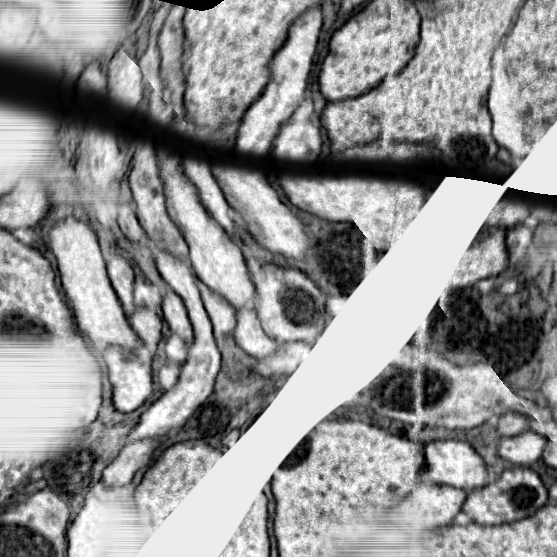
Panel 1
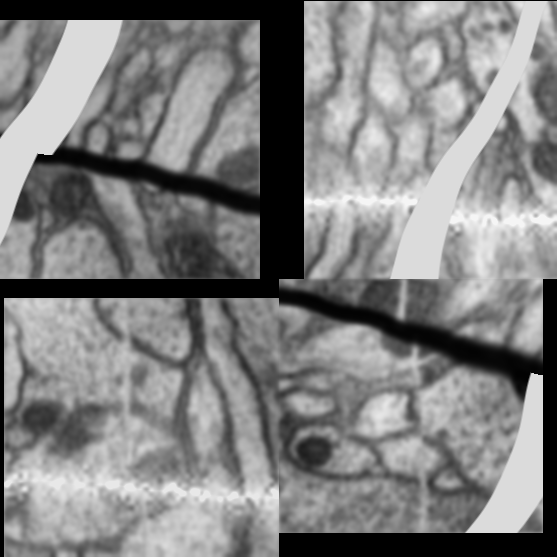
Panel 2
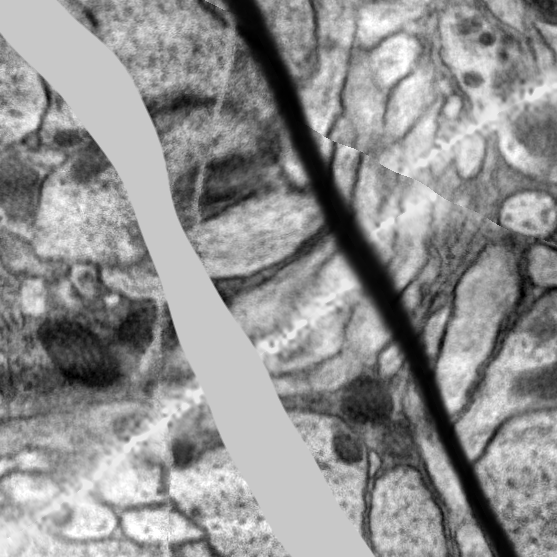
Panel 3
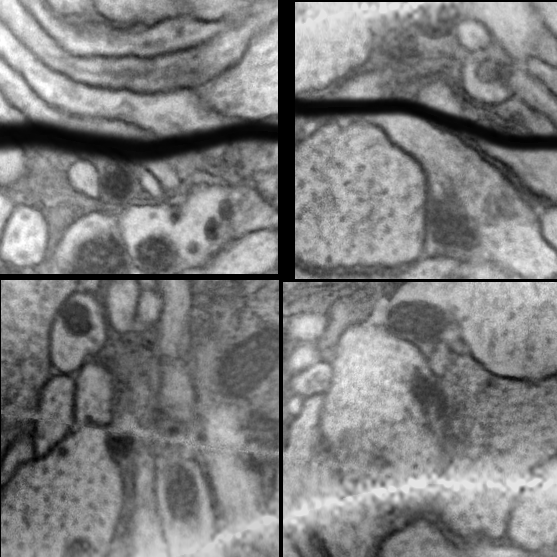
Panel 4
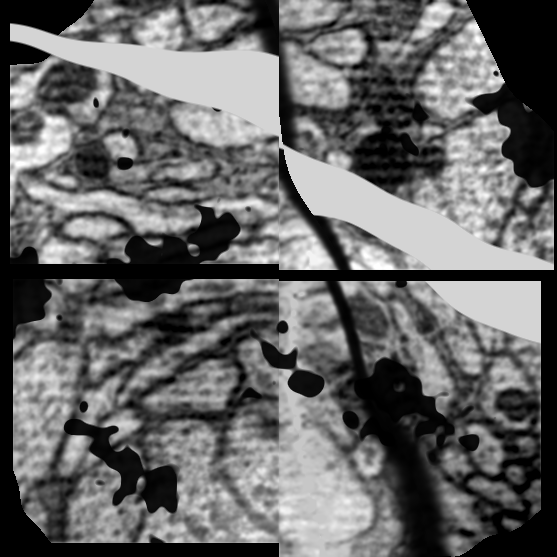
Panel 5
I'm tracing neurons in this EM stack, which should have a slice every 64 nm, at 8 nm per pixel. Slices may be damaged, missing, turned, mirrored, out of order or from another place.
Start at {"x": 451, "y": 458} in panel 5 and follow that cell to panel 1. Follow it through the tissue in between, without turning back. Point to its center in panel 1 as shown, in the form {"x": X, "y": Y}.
{"x": 508, "y": 424}

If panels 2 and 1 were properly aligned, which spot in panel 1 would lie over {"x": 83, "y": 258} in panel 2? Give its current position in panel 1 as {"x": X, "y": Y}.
{"x": 184, "y": 475}

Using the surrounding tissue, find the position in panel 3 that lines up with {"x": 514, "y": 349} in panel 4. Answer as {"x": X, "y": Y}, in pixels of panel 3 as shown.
{"x": 18, "y": 93}

